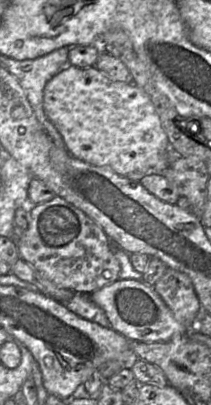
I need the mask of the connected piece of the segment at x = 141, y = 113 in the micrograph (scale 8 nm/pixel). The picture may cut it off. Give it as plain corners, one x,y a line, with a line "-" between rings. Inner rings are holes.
67,64
62,70
55,74
45,85
43,93
43,110
48,120
54,125
56,130
62,136
67,152
74,158
85,161
95,166
106,166
121,176
130,178
133,181
139,181
143,176
157,173
163,174
167,166
175,159
182,157
174,154
169,146
165,131
162,127
158,113
149,98
149,96
137,85
131,83
122,83
112,81
103,74
96,66
80,68

